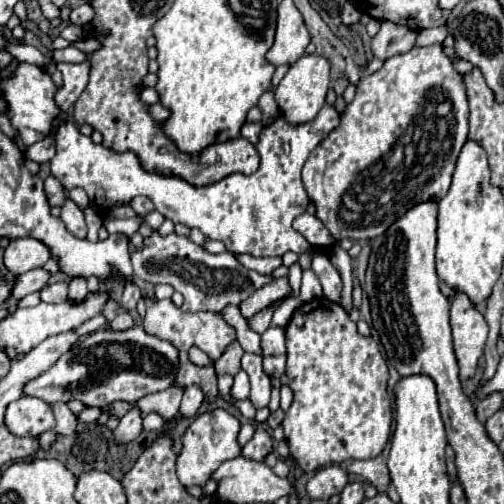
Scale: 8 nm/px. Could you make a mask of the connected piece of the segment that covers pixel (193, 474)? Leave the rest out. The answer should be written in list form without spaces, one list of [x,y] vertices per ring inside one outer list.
[[[214,409],[198,415],[182,437],[182,451],[176,459],[176,473],[182,485],[204,485],[220,463],[240,455],[240,445],[236,441],[240,431],[240,421],[226,409]]]

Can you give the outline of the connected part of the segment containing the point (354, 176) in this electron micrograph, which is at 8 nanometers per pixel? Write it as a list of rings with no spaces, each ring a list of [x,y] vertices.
[[[428,45],[428,47],[414,47],[404,55],[390,57],[384,67],[372,75],[366,75],[360,79],[356,97],[354,101],[346,107],[346,113],[342,115],[340,125],[310,153],[304,171],[302,171],[302,181],[306,187],[306,193],[310,201],[316,205],[316,217],[330,229],[330,233],[338,239],[348,237],[348,239],[374,239],[382,235],[398,217],[402,217],[410,207],[416,203],[428,201],[428,199],[442,199],[448,193],[452,171],[456,165],[456,157],[468,137],[468,95],[464,89],[464,77],[454,69],[454,63],[448,59],[444,53],[442,45]]]

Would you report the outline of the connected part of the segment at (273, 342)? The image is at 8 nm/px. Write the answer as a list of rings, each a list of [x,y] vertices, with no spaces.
[[[268,327],[262,333],[262,351],[264,355],[280,355],[286,351],[286,329],[284,327]]]

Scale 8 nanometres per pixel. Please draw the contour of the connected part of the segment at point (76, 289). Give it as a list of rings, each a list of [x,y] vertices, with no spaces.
[[[72,277],[70,279],[70,293],[68,297],[74,299],[74,301],[82,301],[88,293],[88,287],[86,287],[86,279],[84,277]]]

